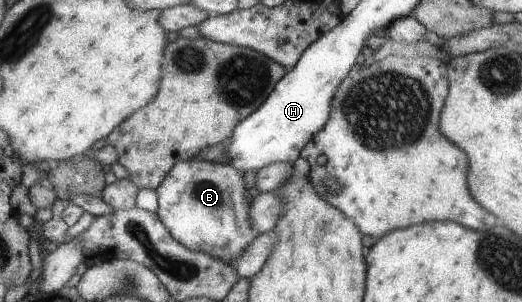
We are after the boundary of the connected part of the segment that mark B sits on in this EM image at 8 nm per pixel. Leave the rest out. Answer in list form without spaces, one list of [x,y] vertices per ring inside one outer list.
[[[197,157],[179,162],[156,192],[156,214],[173,238],[191,251],[209,252],[215,258],[229,263],[260,236],[249,222],[251,202],[247,198],[243,172],[237,172],[237,168],[229,163],[215,164]]]

